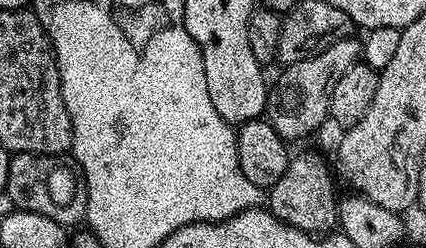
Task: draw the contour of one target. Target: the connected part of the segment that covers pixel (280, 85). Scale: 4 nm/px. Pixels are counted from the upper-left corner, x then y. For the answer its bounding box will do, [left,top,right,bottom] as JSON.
[266,37,362,141]

